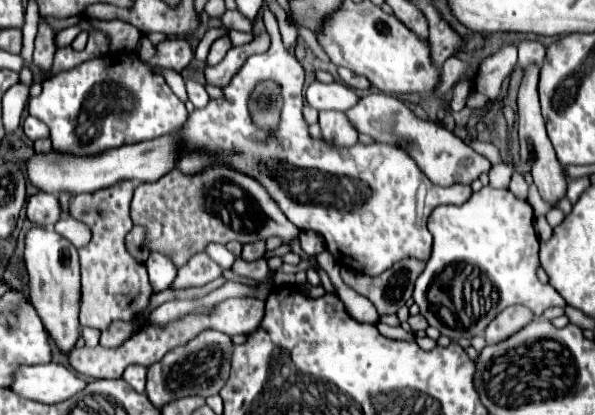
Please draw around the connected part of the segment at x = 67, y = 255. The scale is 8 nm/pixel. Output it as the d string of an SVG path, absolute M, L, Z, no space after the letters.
M32 225L24 237L24 259L30 275L30 297L32 305L42 319L44 327L48 329L50 337L56 345L68 353L78 337L78 307L80 307L80 267L78 267L78 253L76 247L58 235L52 227L38 227Z

